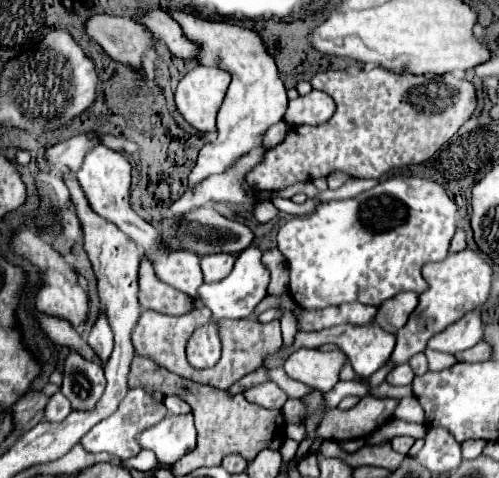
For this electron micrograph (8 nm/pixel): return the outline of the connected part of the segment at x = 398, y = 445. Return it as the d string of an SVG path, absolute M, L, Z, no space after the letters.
M394 437L392 439L392 449L406 455L410 451L410 447L414 445L414 439L412 437Z

